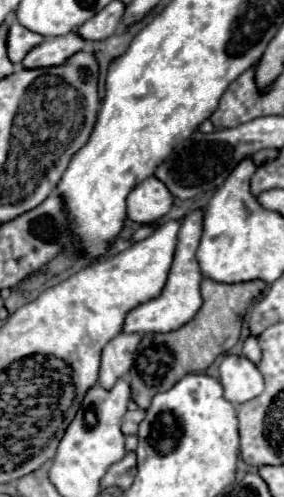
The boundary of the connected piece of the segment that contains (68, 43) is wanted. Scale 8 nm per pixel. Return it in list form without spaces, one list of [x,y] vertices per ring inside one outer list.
[[[71,31],[61,37],[47,37],[39,47],[35,47],[27,57],[23,59],[23,67],[35,69],[35,67],[53,67],[65,63],[71,55],[79,53],[87,41],[77,33]]]

